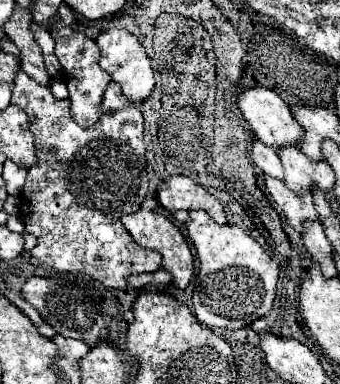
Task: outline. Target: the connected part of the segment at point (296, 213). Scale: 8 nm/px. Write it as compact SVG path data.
M264 175L264 179L266 179L268 193L272 195L276 205L286 215L286 221L288 221L290 227L294 227L296 231L302 231L302 221L318 219L312 195L308 191L294 193L282 181L278 181L278 179L270 177L270 175Z

